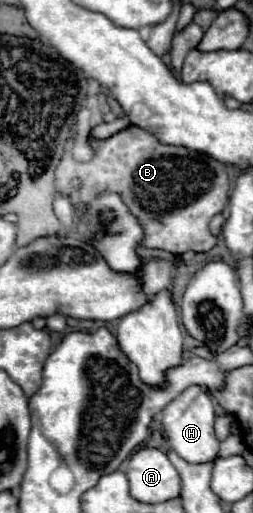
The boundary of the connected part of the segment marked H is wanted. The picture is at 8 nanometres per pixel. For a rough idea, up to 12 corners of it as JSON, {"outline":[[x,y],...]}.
{"outline":[[188,386],[162,410],[162,440],[188,462],[216,458],[214,404]]}

